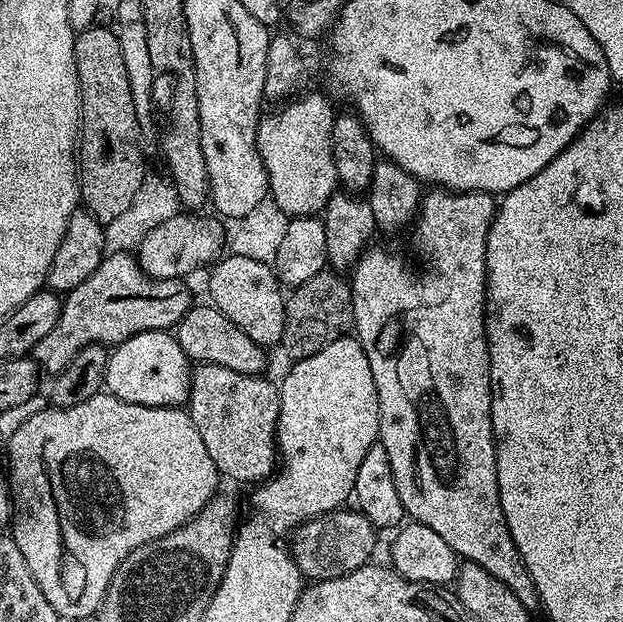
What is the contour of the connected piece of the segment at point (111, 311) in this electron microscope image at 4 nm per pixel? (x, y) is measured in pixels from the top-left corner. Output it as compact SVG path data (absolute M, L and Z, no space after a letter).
M132 252L108 255L100 267L93 272L91 279L79 283L79 287L64 294L59 321L55 323L55 327L51 327L51 332L45 338L35 343L31 356L44 372L46 369L49 375L56 375L59 371L63 371L63 367L67 367L67 363L71 363L71 359L75 359L79 351L83 351L83 347L88 345L112 347L131 339L131 335L139 335L143 331L172 330L181 320L181 316L191 308L191 300L189 301L185 284L186 282L181 279L164 281L149 277L141 270Z

